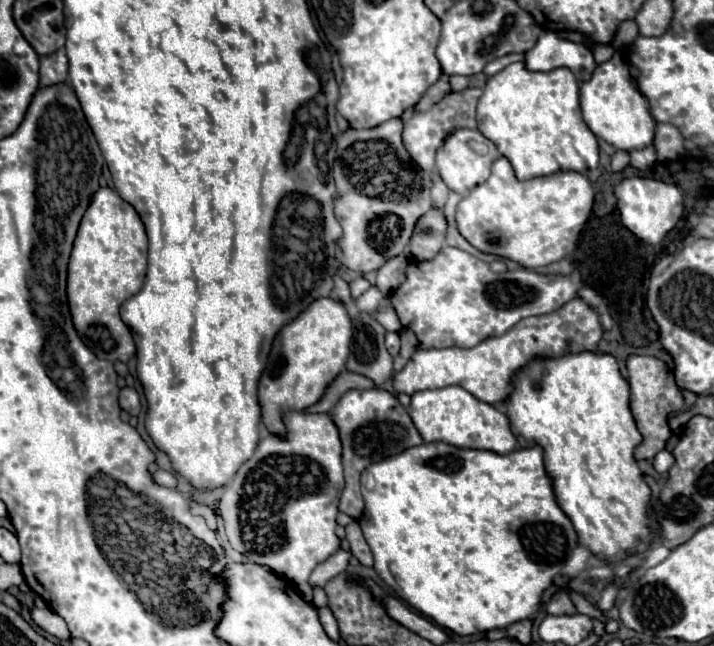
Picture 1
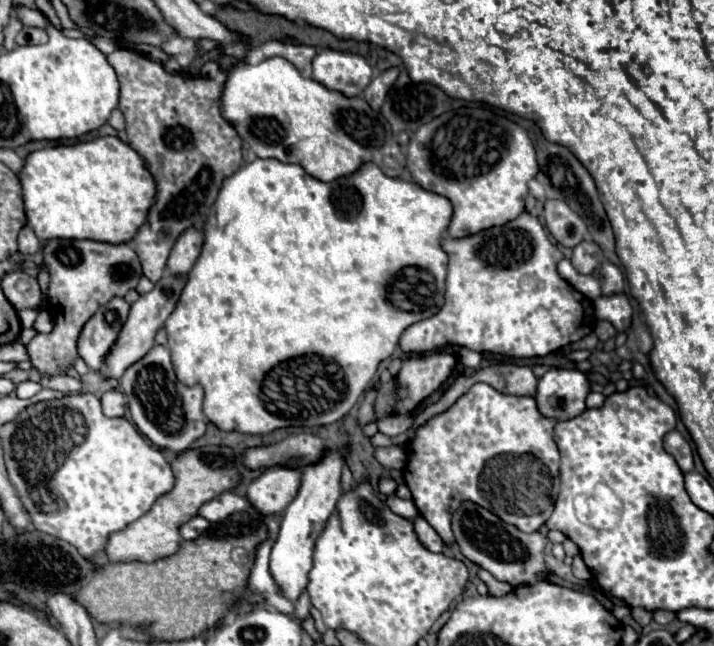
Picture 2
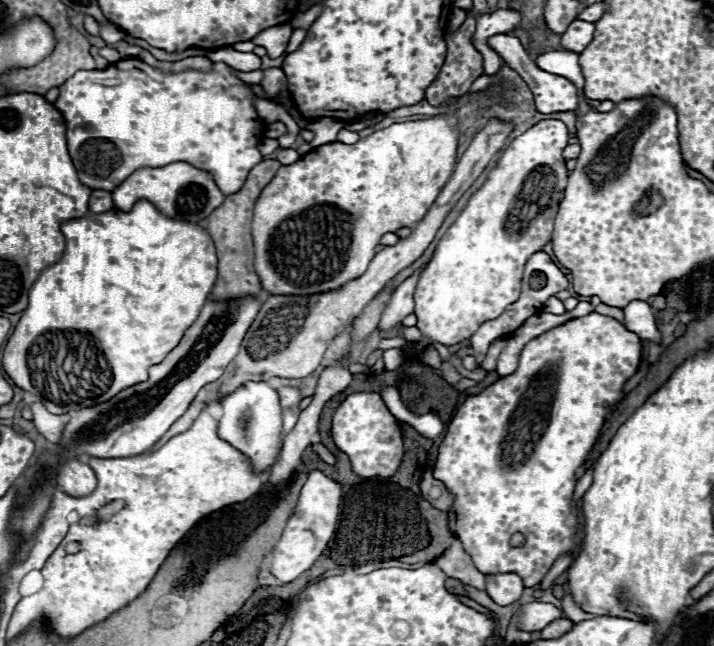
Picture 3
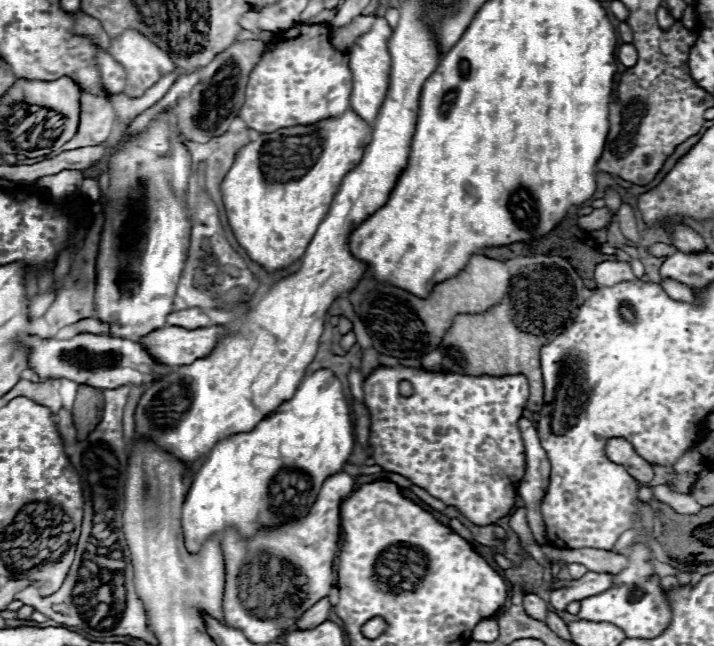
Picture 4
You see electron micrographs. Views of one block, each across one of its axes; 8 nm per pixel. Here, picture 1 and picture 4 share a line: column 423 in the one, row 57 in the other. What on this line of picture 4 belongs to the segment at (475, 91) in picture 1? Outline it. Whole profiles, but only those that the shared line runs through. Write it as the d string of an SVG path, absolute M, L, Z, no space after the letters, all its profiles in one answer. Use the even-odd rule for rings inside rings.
M126 30L120 38L110 40L108 54L126 68L128 80L124 94L128 94L130 98L142 96L164 74L174 70L168 54L136 30Z

